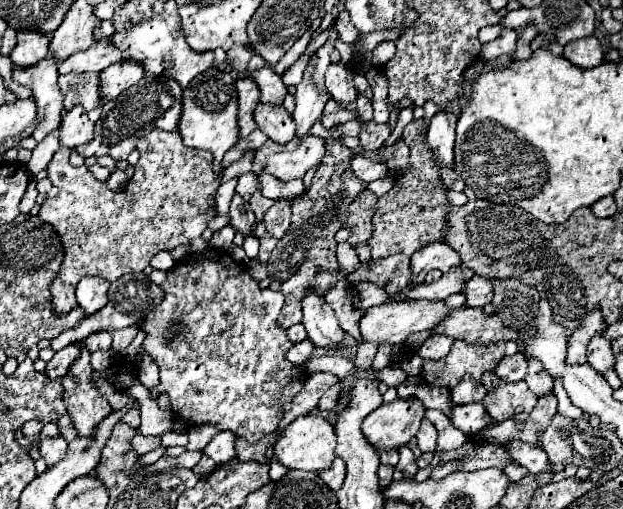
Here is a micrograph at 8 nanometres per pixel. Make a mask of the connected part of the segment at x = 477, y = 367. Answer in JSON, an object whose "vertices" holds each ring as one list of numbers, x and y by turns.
{"vertices":[[455,340,451,352,445,358,441,358,439,362,437,360,423,362,421,376,429,386,445,386,451,390,459,384,459,380,463,380,465,374,469,374,473,380,481,380,485,372,495,370,495,364,499,364,503,356,505,356,505,342,483,346]]}

